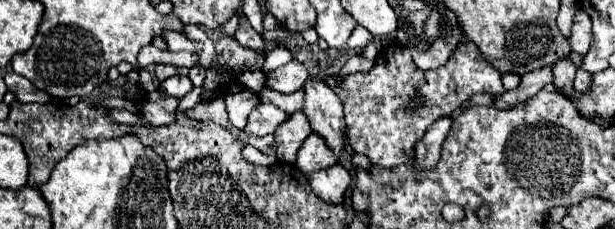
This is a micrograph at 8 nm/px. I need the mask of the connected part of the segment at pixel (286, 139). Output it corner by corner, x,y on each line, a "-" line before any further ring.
302,112
290,114
282,126
276,130
276,146
278,146
278,160
294,164
296,162
296,152
302,146
304,138
310,134
310,124
308,118

